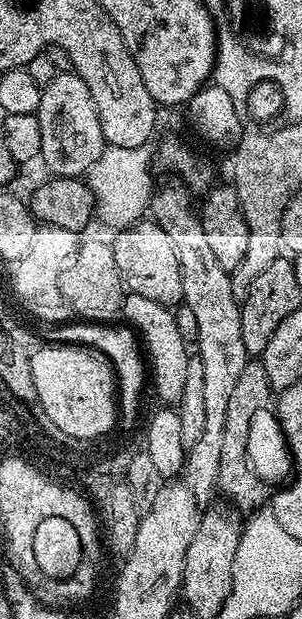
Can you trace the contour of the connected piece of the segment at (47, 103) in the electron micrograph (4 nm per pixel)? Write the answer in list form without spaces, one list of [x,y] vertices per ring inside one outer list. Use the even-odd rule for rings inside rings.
[[[56,73],[53,81],[41,89],[37,114],[41,125],[41,159],[47,162],[50,174],[65,179],[86,176],[105,148],[101,117],[97,117],[97,105],[93,93],[89,93],[89,85],[74,73]]]

